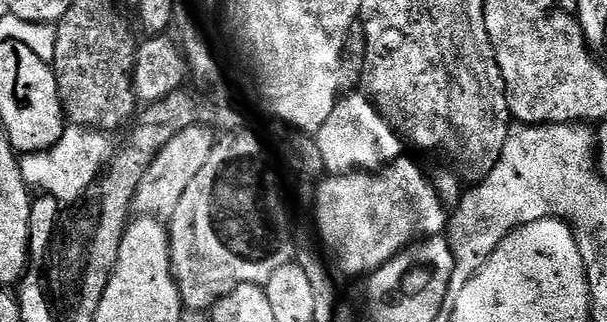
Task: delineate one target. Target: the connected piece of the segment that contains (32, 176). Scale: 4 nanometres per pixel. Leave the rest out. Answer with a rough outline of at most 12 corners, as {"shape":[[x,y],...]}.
{"shape":[[75,127],[18,160],[23,182],[74,204],[104,170],[106,134]]}

